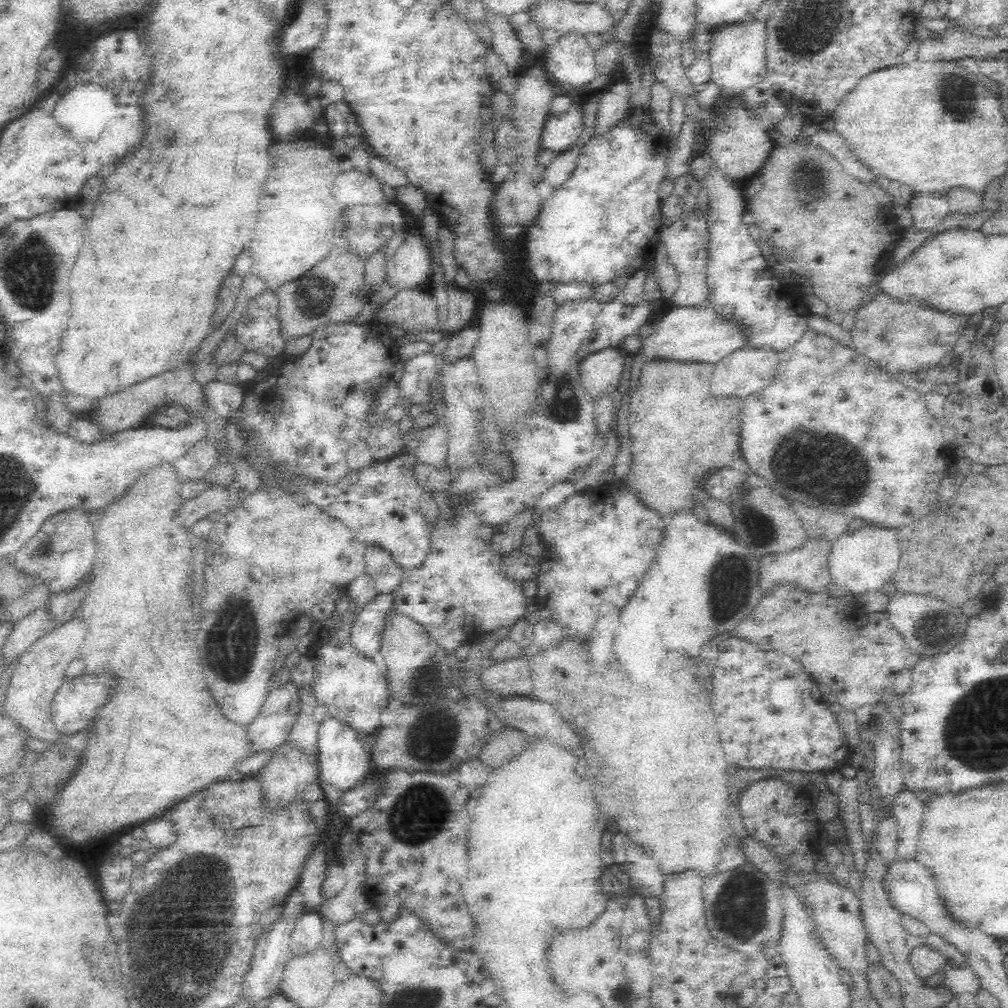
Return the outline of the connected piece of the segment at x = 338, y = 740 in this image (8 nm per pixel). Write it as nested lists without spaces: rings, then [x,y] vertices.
[[[321,715],[319,718],[319,736],[317,737],[319,752],[319,778],[323,784],[346,792],[354,788],[374,769],[370,753],[362,745],[360,733],[345,722],[330,716]]]

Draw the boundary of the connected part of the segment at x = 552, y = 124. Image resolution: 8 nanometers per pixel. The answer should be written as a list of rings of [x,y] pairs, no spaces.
[[[572,104],[565,112],[551,116],[545,122],[541,138],[541,146],[545,150],[562,153],[574,149],[586,140],[584,114],[591,108],[590,104]]]

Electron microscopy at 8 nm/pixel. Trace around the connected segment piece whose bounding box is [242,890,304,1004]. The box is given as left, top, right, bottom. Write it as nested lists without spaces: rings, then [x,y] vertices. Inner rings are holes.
[[[294,890],[287,898],[284,914],[274,924],[268,926],[268,932],[264,932],[262,940],[258,942],[258,946],[253,950],[253,959],[251,960],[250,970],[245,976],[245,983],[242,988],[243,992],[253,994],[258,998],[258,1002],[265,1003],[273,994],[277,993],[278,984],[282,977],[282,964],[286,962],[286,954],[288,954],[288,932],[294,926],[296,918],[302,915],[302,901],[300,895]]]

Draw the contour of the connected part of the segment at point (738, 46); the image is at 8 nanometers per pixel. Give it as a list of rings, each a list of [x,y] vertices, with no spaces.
[[[764,20],[712,26],[708,30],[710,90],[721,97],[728,92],[744,93],[748,87],[762,81],[766,74],[764,52]]]

